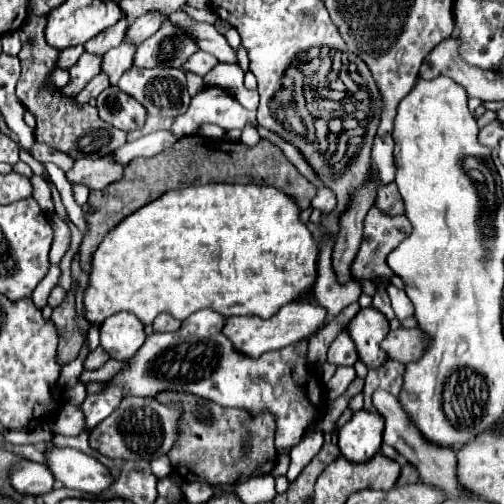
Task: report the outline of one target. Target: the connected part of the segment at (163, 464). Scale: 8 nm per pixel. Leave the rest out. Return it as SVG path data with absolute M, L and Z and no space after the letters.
M168 456L156 458L156 460L152 462L152 474L154 474L156 478L166 478L170 472L172 472L172 466L170 466Z

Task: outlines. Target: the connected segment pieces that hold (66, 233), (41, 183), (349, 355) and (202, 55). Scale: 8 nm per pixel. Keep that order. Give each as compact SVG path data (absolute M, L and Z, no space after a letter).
M56 214L49 216L49 222L53 229L53 242L49 252L51 265L59 264L62 257L68 250L70 244L71 232L67 224Z
M37 175L30 178L33 187L33 197L38 202L41 210L44 213L54 212L54 203L52 200L51 192L47 182Z
M341 333L328 349L328 362L334 366L354 366L358 352L347 333Z
M196 52L186 60L182 70L192 72L196 76L206 76L212 70L212 66L216 66L216 64L218 64L218 60L214 56L208 56L208 52Z

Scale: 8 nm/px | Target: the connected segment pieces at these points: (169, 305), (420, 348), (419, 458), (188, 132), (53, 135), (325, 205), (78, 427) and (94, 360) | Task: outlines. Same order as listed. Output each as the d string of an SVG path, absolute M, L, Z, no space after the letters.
M200 184L200 186L170 190L164 196L152 200L150 204L138 208L134 214L126 216L98 244L98 248L92 254L90 280L84 290L84 300L82 300L84 302L84 316L90 324L96 324L96 326L100 326L108 316L122 312L122 310L136 314L144 324L152 324L160 312L166 312L182 322L190 314L194 314L202 308L210 308L210 310L222 314L224 318L230 318L230 316L260 316L260 318L274 316L284 304L296 300L298 296L308 294L316 282L318 242L312 238L310 230L300 222L298 214L300 214L300 210L296 208L296 204L292 204L292 200L288 200L288 196L284 196L284 192L276 192L276 188L264 188L264 186L256 186L256 184L246 184L246 186L242 186L242 184L204 184L202 186Z
M398 328L398 330L388 332L380 348L386 352L390 360L408 364L408 362L418 360L420 352L424 352L424 334L418 328L412 328L412 330Z
M378 389L372 396L372 404L378 410L378 414L384 418L384 442L390 444L402 458L406 458L408 464L412 464L418 474L420 480L424 484L430 484L438 490L442 490L446 496L464 496L466 492L460 488L458 478L456 478L456 452L452 448L440 448L434 446L432 442L424 440L420 436L420 432L416 432L416 428L412 428L408 416L404 416L404 410L400 408L400 402L396 396L392 396L390 392Z
M204 88L190 100L188 112L174 120L170 132L176 138L192 136L198 130L198 126L206 122L216 124L226 132L234 128L242 130L246 124L258 128L256 114L244 110L234 96L228 96L220 88Z
M30 14L28 20L18 30L22 40L22 50L18 54L22 64L22 74L16 84L16 96L26 106L26 110L36 118L36 140L48 144L60 152L66 152L70 158L102 158L112 154L126 142L126 132L112 128L112 124L100 120L98 110L94 106L78 108L74 100L60 100L60 94L54 88L44 88L46 78L54 70L58 50L48 46L44 40L44 26L48 16Z
M318 188L318 194L316 194L316 198L312 200L312 208L318 208L322 214L326 214L326 212L330 212L334 206L336 206L336 198L332 196L332 192L326 190L326 188Z
M72 404L60 406L60 412L52 422L52 432L64 436L78 436L80 432L84 432L84 418L80 416L80 408Z
M98 346L94 352L88 354L88 358L84 360L84 368L86 370L98 370L102 364L105 364L110 359L109 354L102 348Z

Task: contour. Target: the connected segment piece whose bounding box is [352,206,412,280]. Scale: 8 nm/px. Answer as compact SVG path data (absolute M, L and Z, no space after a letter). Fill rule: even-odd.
M370 208L364 220L364 240L356 260L352 262L352 276L358 280L370 280L376 276L390 278L392 270L386 266L386 256L404 238L408 238L412 226L406 216L384 216L378 208Z

